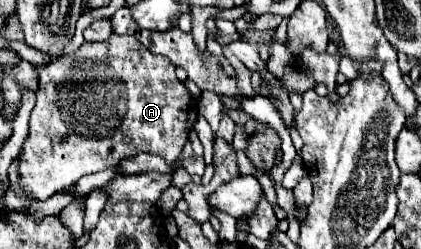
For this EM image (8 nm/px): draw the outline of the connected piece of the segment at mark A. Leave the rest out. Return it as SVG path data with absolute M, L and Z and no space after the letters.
M112 34L106 42L86 42L74 54L42 66L38 76L36 106L30 116L28 138L18 154L18 176L24 196L48 200L58 190L76 184L82 176L116 166L122 158L150 152L174 162L188 142L198 108L186 86L176 78L176 66L150 54L136 38Z

